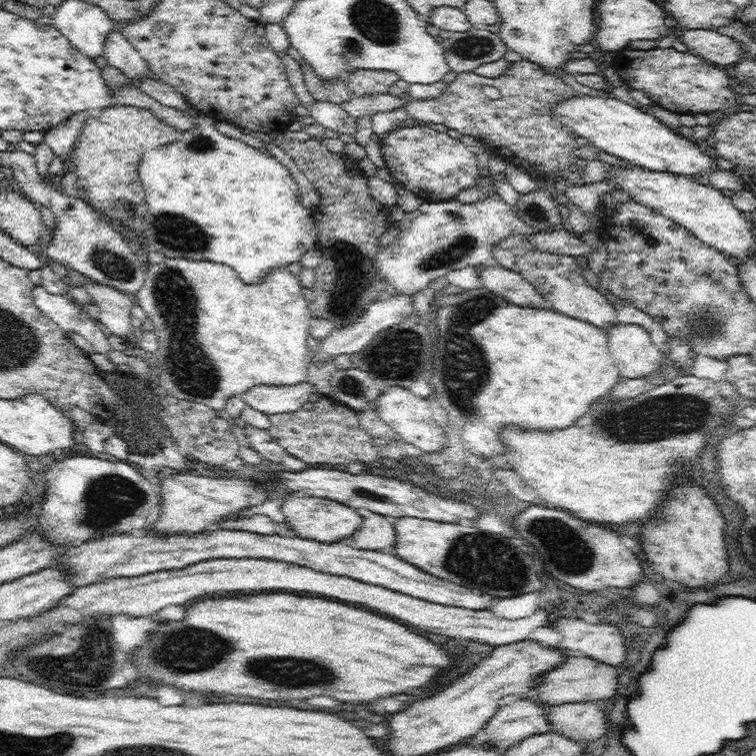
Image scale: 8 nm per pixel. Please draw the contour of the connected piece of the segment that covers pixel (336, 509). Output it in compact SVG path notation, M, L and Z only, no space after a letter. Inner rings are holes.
M288 495L284 497L281 511L285 516L285 522L300 538L315 540L316 542L340 542L346 536L352 536L362 524L363 518L357 510L340 504L329 498L316 498L315 496Z

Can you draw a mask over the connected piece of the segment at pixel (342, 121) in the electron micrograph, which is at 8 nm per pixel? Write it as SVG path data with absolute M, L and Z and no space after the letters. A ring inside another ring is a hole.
M315 100L308 109L314 122L324 126L324 128L330 128L338 133L350 134L353 137L358 130L358 121L354 117L350 117L344 108L340 107L340 104Z

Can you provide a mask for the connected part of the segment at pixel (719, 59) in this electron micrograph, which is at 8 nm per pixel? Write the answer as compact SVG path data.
M684 29L681 40L687 45L688 52L716 64L737 63L744 51L744 46L736 39L714 30Z

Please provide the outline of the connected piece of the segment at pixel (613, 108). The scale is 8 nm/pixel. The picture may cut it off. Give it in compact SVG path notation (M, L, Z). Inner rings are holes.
M611 93L604 97L572 96L554 106L554 117L572 129L572 132L598 150L629 160L630 164L656 172L669 172L692 176L704 174L715 168L715 155L704 153L695 140L681 136L677 130L665 126L654 117Z

